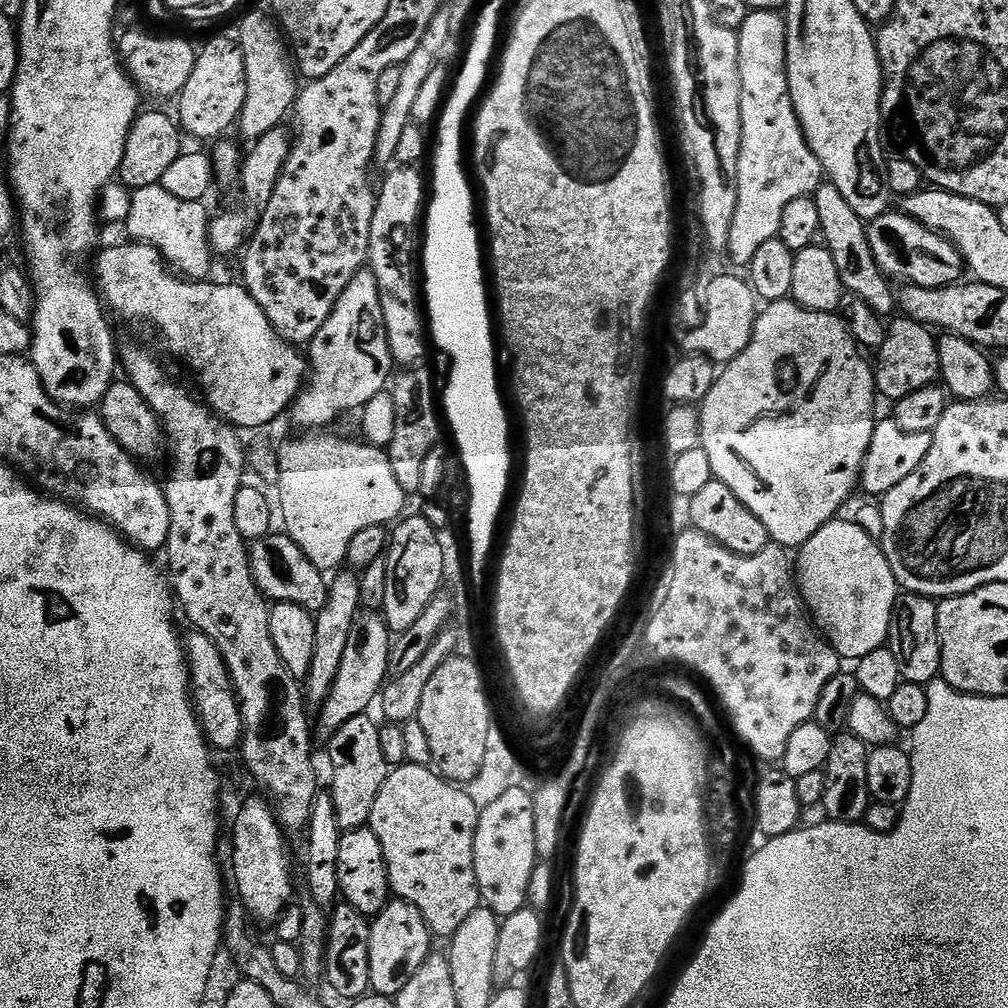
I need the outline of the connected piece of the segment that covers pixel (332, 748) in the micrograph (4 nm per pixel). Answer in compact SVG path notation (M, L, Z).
M365 714L350 718L350 722L343 724L327 741L328 760L332 763L330 793L342 830L362 828L371 821L374 798L378 798L378 790L382 790L390 771L386 758L382 758L381 725L370 717Z

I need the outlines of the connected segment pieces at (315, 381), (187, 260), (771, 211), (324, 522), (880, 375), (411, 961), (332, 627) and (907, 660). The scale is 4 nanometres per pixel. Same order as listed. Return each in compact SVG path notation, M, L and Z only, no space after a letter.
M360 272L350 286L342 290L342 298L338 298L330 318L326 318L308 350L306 360L310 371L290 409L293 422L306 428L302 430L323 429L320 428L323 424L334 423L343 412L363 409L389 387L394 376L394 361L382 318L380 287L373 272Z
M161 183L142 186L131 193L130 212L126 228L133 241L157 248L160 255L181 277L192 282L204 282L212 272L214 253L208 241L210 211L204 200L186 201L176 198Z
M776 10L749 11L747 18L742 22L742 26L738 31L738 70L740 71L741 78L741 150L738 154L737 162L738 206L734 210L734 222L730 222L730 234L728 235L726 256L729 256L734 263L740 264L740 266L747 266L754 258L756 251L758 251L765 242L770 242L779 237L780 227L782 226L782 210L786 210L786 206L790 206L790 202L794 202L794 198L812 196L822 183L822 169L820 163L815 154L810 150L810 146L804 137L804 132L800 129L800 119L796 117L796 111L794 110L792 99L788 93L788 63L786 62L787 37L788 26L785 17Z
M306 434L303 439L286 442L278 448L279 480L274 486L278 494L278 512L282 514L285 533L325 574L337 571L348 557L349 544L355 534L369 526L391 525L404 513L408 494L398 485L387 451L366 442L352 442L324 434Z
M893 319L893 324L887 325L884 341L874 359L876 391L889 402L906 398L923 388L933 387L940 376L940 345L937 337L932 337L933 333L916 320L899 319Z
M399 898L389 899L388 904L371 921L370 930L370 982L371 991L377 996L390 996L395 998L418 974L422 962L426 962L428 956L433 955L434 937L428 929L428 923L424 921L418 909L412 904Z
M337 571L328 585L326 606L322 606L322 610L315 613L314 658L311 659L310 670L302 682L305 701L309 705L323 704L332 689L334 678L337 677L338 667L342 664L342 653L345 652L346 641L350 638L350 626L354 626L354 618L362 610L360 579L355 571Z
M913 592L897 595L888 627L886 647L898 662L898 674L905 684L929 685L940 676L940 639L938 638L937 601Z

